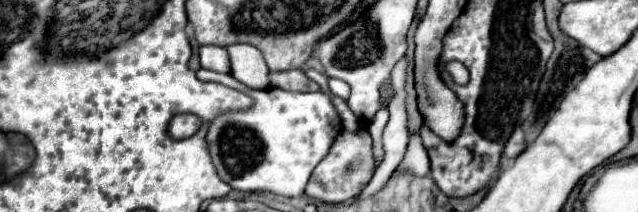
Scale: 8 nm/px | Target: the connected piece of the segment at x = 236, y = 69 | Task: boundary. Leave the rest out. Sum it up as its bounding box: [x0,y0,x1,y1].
[226,45,268,89]

